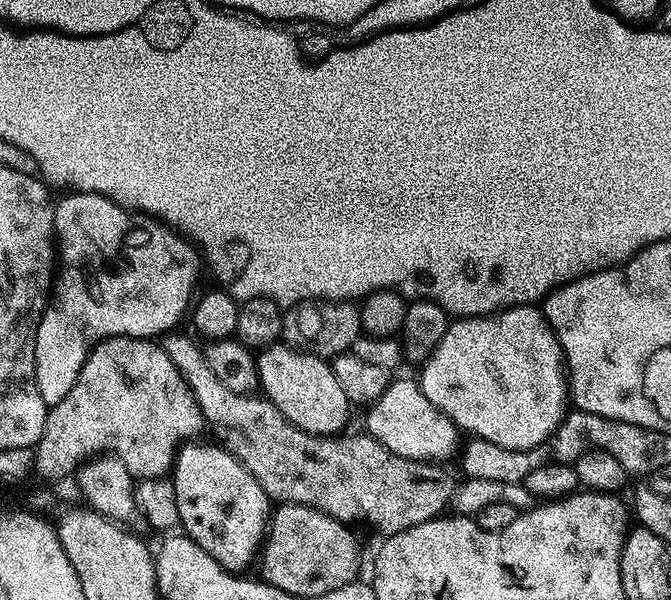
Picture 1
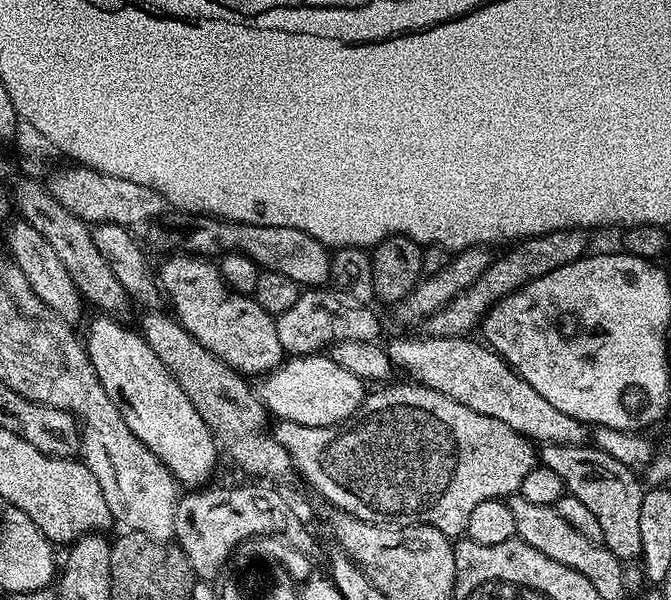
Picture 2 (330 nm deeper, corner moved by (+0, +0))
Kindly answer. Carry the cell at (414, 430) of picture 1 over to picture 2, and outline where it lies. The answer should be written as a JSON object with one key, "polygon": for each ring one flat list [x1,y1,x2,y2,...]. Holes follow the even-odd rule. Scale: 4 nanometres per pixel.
{"polygon":[[326,354,293,355,267,373,259,381,259,384,258,399,271,415,272,412,276,415,277,421,289,420,290,422,298,422,302,426,340,424,347,416,352,416,356,412,356,407,364,401,366,395,365,381,360,380,354,374,350,374,350,370,342,370,342,366,338,366]]}

